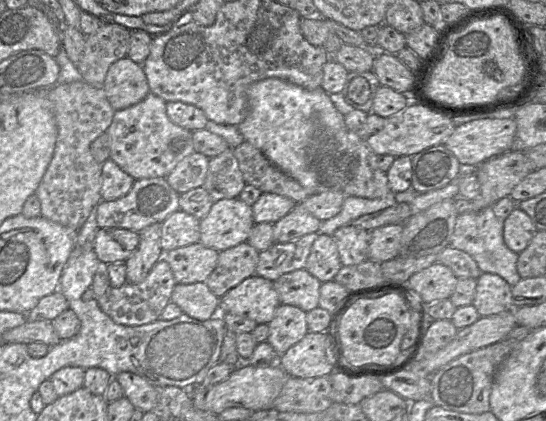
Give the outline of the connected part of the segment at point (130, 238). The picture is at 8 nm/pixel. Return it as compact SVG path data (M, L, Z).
M100 228L94 241L94 252L103 267L114 262L125 262L137 249L138 232L124 228Z

